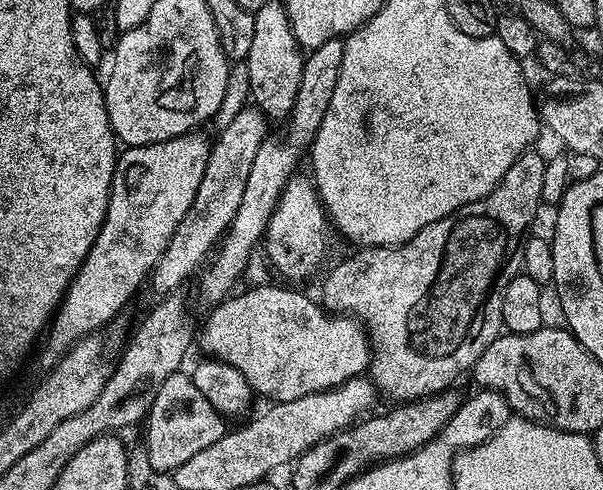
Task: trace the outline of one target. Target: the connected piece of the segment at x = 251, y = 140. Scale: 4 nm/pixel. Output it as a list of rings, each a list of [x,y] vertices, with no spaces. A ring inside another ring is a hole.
[[[257,107],[249,108],[240,110],[223,127],[222,134],[213,138],[208,167],[204,167],[204,179],[200,179],[196,199],[192,199],[188,215],[180,219],[180,227],[176,227],[168,247],[154,264],[154,271],[148,278],[149,288],[154,288],[158,295],[170,295],[181,290],[178,288],[181,287],[182,280],[211,256],[216,243],[221,242],[223,233],[232,223],[236,207],[240,207],[240,199],[244,196],[244,187],[248,183],[248,171],[252,171],[252,159],[256,159],[256,151],[260,151],[260,143],[268,135],[266,114]]]

